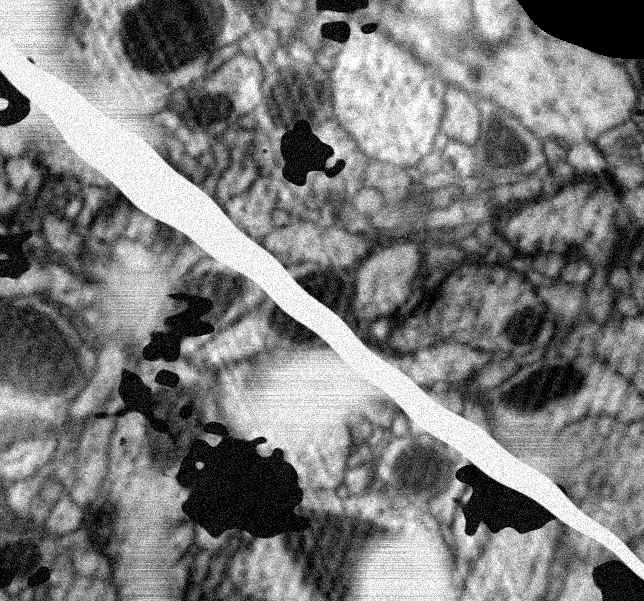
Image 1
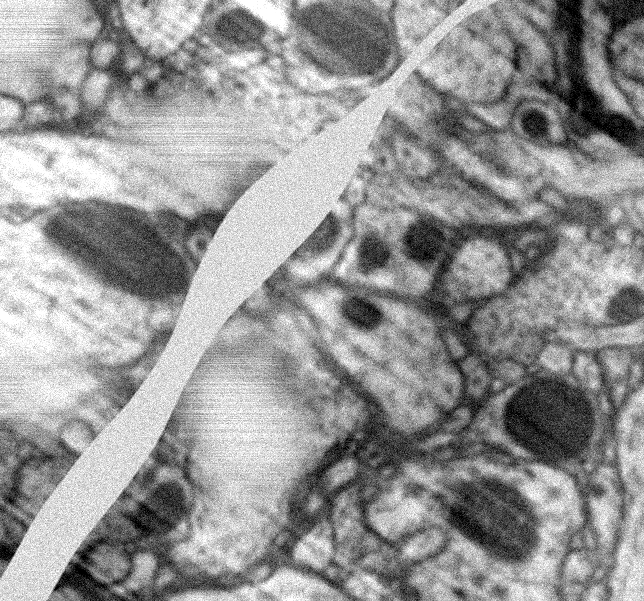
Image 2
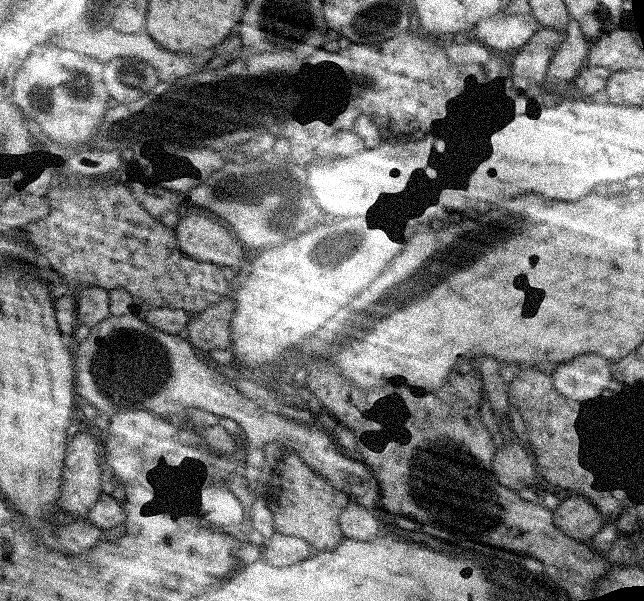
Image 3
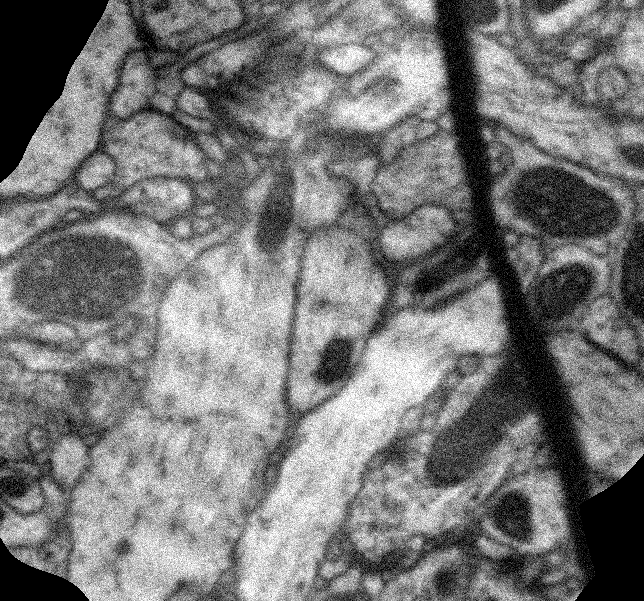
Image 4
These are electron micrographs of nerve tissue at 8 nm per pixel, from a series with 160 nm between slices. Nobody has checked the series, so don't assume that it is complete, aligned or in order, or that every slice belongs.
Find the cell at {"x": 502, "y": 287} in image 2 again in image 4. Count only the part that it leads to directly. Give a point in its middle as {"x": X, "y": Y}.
{"x": 427, "y": 228}

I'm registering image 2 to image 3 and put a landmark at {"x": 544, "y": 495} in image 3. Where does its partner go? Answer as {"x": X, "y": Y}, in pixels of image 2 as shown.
{"x": 130, "y": 549}

